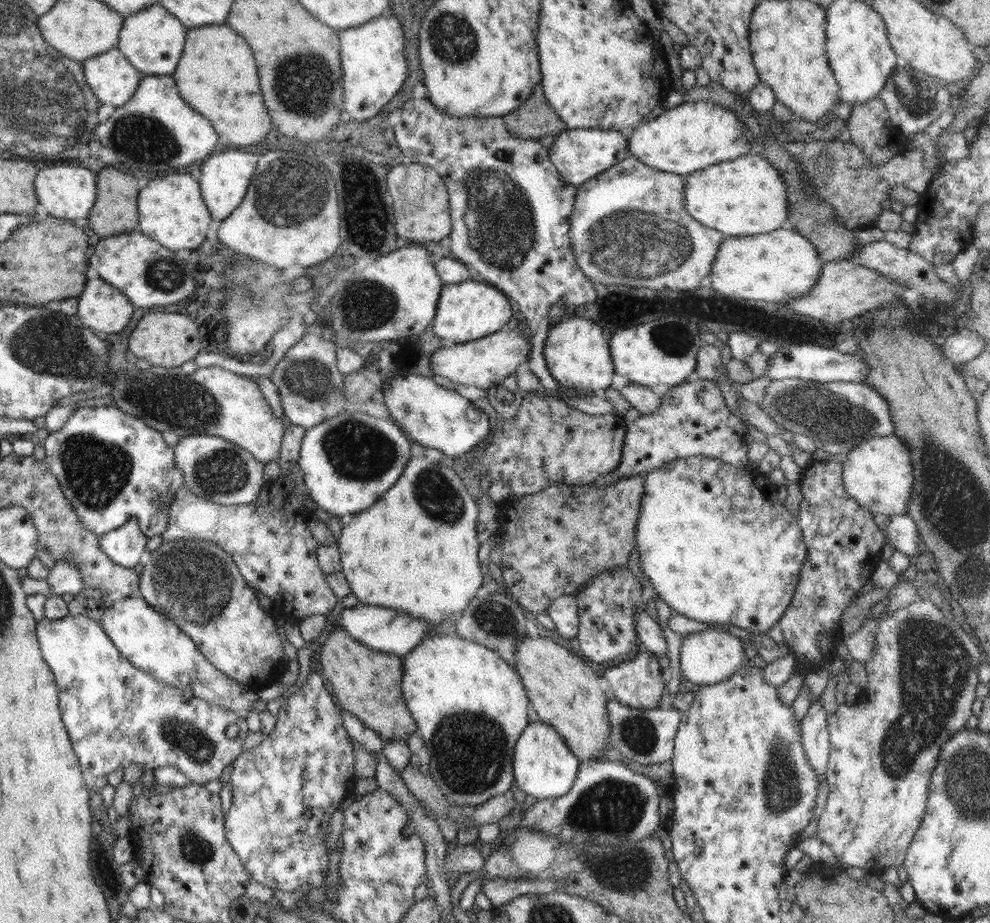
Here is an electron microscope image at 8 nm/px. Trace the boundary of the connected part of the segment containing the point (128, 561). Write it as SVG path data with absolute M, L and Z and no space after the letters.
M130 521L121 527L101 535L99 546L102 549L102 553L108 554L108 559L112 560L114 564L118 564L123 568L139 569L140 558L142 553L146 551L146 542L148 542L148 539L139 529L139 524Z

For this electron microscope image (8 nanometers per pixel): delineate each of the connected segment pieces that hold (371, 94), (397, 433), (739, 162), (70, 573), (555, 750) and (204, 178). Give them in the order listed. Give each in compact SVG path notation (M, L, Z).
M386 16L370 20L357 27L339 30L340 64L344 104L342 111L352 119L362 121L376 116L396 94L408 78L404 58L404 34L398 18Z
M353 410L334 415L307 429L301 443L297 463L304 474L305 488L318 507L338 518L370 508L386 490L393 486L402 474L404 464L411 457L412 440L389 418Z
M754 152L724 161L685 176L686 211L702 225L728 236L766 234L787 226L789 202L779 172Z
M55 562L54 568L49 570L46 582L54 598L62 599L66 594L76 596L85 589L80 571L70 562Z
M542 721L528 723L514 745L513 773L516 786L526 792L529 800L564 796L574 784L580 761L564 739Z
M224 152L224 154L216 154L210 156L200 172L202 176L198 180L204 204L210 212L211 218L216 221L226 220L241 202L247 193L251 176L255 171L259 157L254 154L246 154L246 152Z

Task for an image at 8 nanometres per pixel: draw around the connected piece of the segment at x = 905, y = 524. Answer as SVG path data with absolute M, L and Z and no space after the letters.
M904 513L890 515L890 524L885 532L887 542L895 551L902 552L906 556L916 556L921 536L910 515Z

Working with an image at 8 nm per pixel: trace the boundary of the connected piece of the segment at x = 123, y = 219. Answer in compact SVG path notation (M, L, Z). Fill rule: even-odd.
M104 168L97 174L96 204L88 214L90 228L98 236L106 237L106 234L117 235L128 233L138 229L138 182L134 176L124 174L116 168Z

